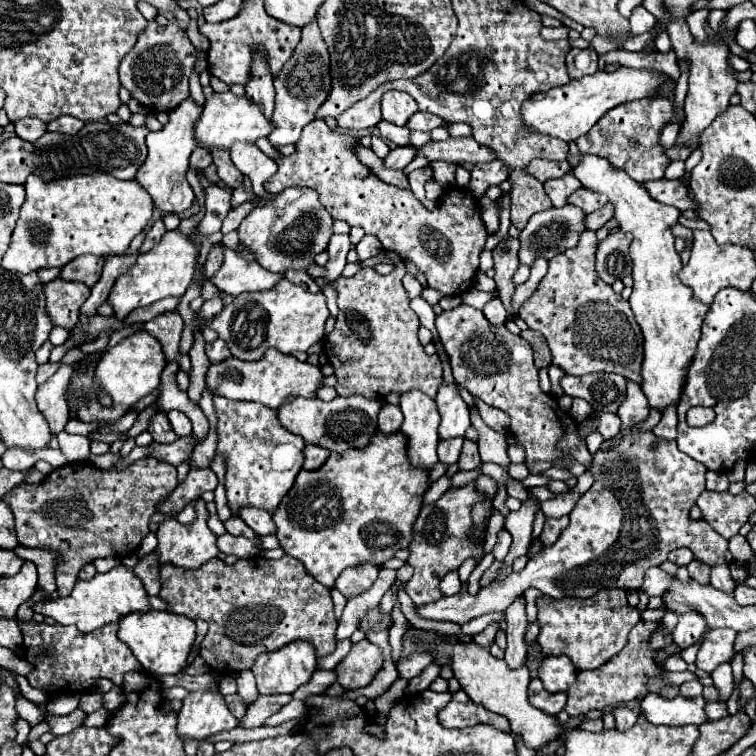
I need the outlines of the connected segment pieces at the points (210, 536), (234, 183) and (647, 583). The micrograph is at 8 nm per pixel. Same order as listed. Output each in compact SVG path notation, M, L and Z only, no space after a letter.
M202 499L196 501L196 513L198 513L198 517L192 525L176 523L176 519L168 519L168 521L160 523L160 529L156 533L158 547L154 549L154 553L158 553L158 565L160 567L162 565L174 565L174 567L196 569L196 567L204 565L206 561L214 559L218 555L216 535L208 527L208 511L206 511L206 503Z
M212 151L214 163L218 167L218 175L222 181L226 181L232 189L238 189L242 185L242 175L240 171L234 167L232 159L230 159L230 151Z
M650 567L646 571L646 579L642 583L642 591L648 595L648 597L660 597L664 595L664 591L668 589L668 583L672 581L672 575L668 575L666 571L662 571L660 567Z

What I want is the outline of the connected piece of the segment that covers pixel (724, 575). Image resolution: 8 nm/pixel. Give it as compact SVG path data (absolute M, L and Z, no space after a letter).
M726 565L710 567L710 583L728 593L734 593L734 587L736 587L736 583L730 577L730 569Z

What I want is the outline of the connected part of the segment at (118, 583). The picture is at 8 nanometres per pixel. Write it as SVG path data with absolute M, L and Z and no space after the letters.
M116 565L108 573L96 573L94 579L90 581L76 581L68 597L36 603L32 609L46 617L52 617L60 625L76 625L80 631L90 633L100 629L102 625L118 623L118 619L122 619L128 613L136 613L136 611L146 613L150 611L150 603L148 603L148 593L142 581L134 575L134 571L124 565Z

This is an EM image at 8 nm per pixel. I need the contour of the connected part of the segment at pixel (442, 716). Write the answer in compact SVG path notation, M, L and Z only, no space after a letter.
M458 691L452 695L452 701L438 713L438 719L444 727L470 727L476 723L490 723L500 731L510 731L508 729L508 721L500 715L494 715L490 711L486 711L480 705L474 705L468 695L464 691Z

